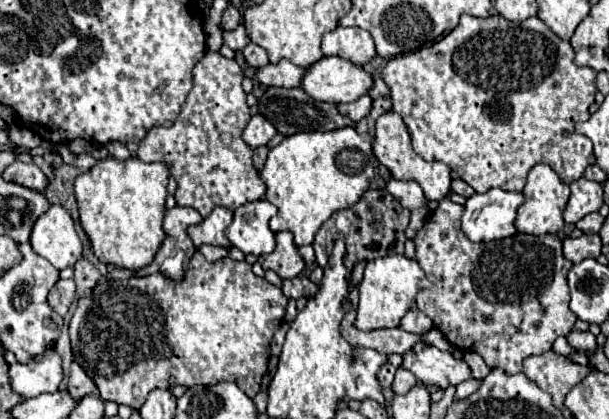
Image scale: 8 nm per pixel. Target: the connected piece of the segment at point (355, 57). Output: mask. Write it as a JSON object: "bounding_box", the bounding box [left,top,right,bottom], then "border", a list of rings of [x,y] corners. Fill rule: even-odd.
{"bounding_box":[322,25,376,67],"border":[[[338,25],[334,31],[326,33],[322,37],[322,53],[328,55],[338,55],[358,67],[364,67],[376,57],[374,49],[374,39],[368,31],[360,27],[342,27]]]}

